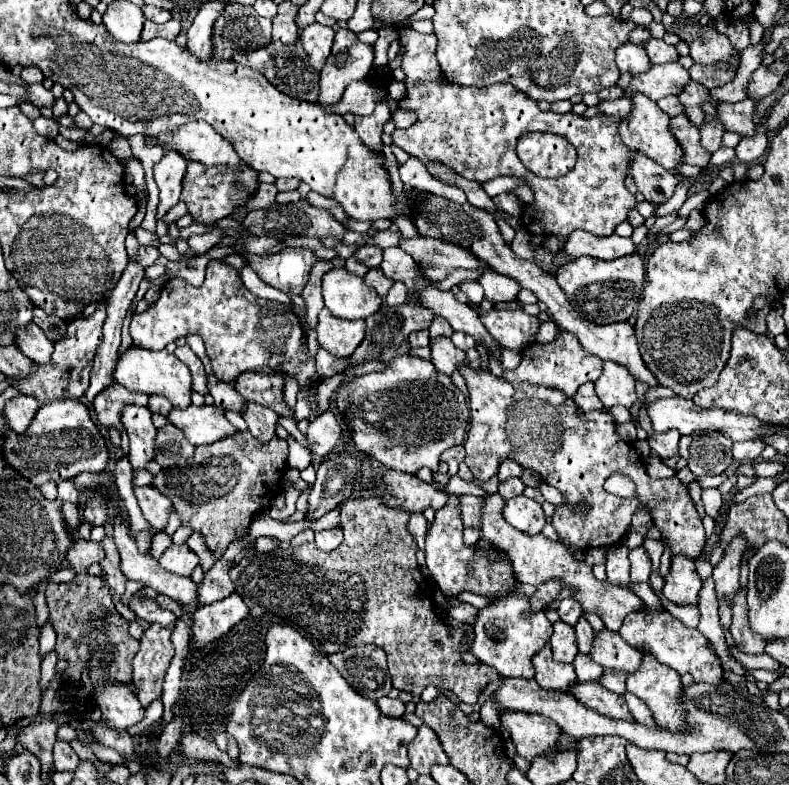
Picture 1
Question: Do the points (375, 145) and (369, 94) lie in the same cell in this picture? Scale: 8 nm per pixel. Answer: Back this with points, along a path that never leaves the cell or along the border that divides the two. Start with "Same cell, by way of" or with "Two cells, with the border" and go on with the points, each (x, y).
Two cells, with the border (356, 115), (368, 116), (373, 114), (373, 112), (376, 110), (378, 103), (386, 103), (389, 112), (392, 115)

